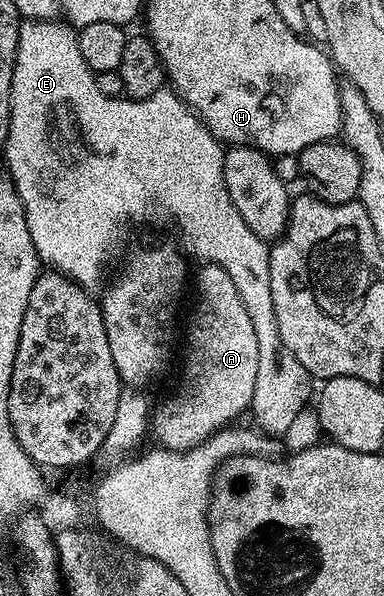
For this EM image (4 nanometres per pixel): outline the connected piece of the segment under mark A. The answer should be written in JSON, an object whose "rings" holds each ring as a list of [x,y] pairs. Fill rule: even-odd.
{"rings":[[[202,263],[197,266],[198,274],[193,274],[192,289],[198,292],[198,302],[194,305],[194,314],[190,317],[190,326],[186,329],[186,358],[182,361],[182,378],[178,381],[178,390],[175,391],[171,397],[163,399],[159,405],[155,404],[152,409],[152,416],[148,421],[148,429],[154,437],[166,449],[175,449],[176,452],[182,453],[185,451],[192,451],[197,445],[203,445],[214,433],[220,432],[227,428],[231,423],[237,419],[241,413],[245,414],[252,403],[252,391],[256,391],[256,366],[260,359],[260,346],[256,343],[256,327],[252,327],[252,319],[248,315],[248,307],[244,307],[244,299],[240,299],[240,291],[236,291],[236,283],[232,283],[232,278],[228,275],[228,271],[224,271],[224,267],[219,265],[211,265],[209,263]]]}

